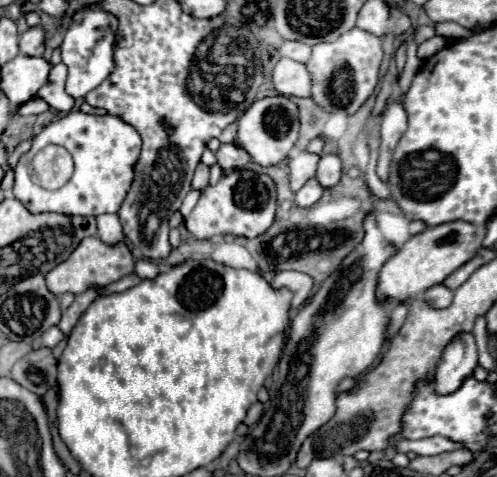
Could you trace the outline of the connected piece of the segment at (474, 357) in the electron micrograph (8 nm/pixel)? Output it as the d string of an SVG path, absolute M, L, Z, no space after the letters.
M472 332L456 334L444 348L436 366L436 392L454 392L464 376L472 376L478 366L478 350Z

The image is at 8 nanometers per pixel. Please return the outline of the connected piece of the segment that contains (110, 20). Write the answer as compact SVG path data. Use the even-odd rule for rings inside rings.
M88 6L84 10L84 16L80 22L72 20L66 26L66 34L64 34L64 42L62 42L62 62L68 66L66 92L72 98L76 98L76 100L84 98L102 80L106 80L108 74L114 72L114 48L118 42L120 42L118 20L96 6Z

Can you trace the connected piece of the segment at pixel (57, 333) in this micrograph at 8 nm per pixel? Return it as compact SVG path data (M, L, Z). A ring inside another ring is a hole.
M50 326L46 332L44 332L44 336L42 336L42 346L48 346L48 348L54 348L60 340L64 338L64 334L62 334L62 330L58 328L58 326Z

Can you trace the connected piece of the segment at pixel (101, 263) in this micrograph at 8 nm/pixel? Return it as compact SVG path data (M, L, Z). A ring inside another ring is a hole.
M88 236L74 248L68 260L60 262L56 268L52 268L46 274L46 284L50 292L56 292L56 294L64 294L64 292L80 294L90 286L108 286L130 272L134 272L134 258L124 242L110 246L110 244L104 244L98 236Z

